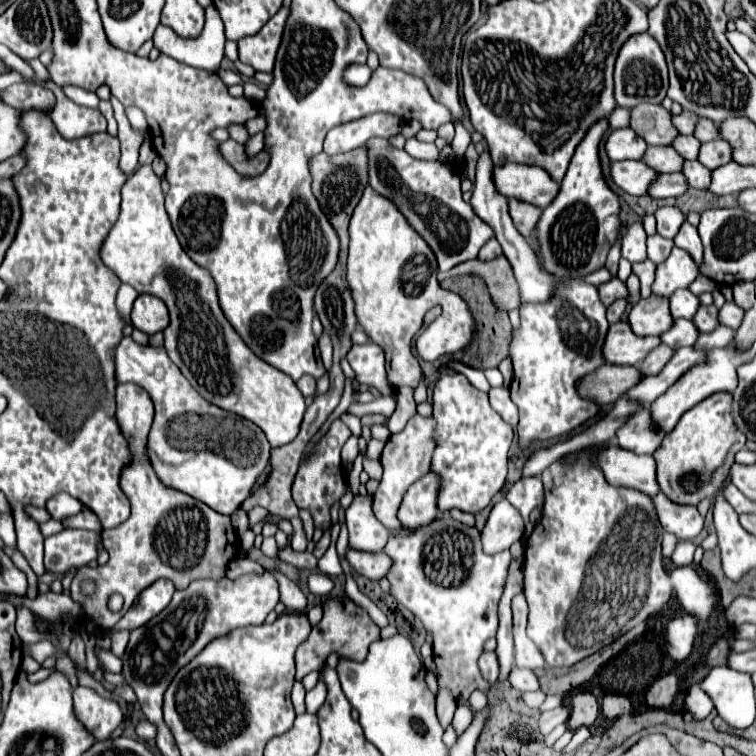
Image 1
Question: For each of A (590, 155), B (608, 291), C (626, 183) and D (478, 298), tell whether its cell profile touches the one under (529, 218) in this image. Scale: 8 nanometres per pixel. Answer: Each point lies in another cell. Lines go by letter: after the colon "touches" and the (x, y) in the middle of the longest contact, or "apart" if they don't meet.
A: touches (538, 220)
B: apart
C: apart
D: apart

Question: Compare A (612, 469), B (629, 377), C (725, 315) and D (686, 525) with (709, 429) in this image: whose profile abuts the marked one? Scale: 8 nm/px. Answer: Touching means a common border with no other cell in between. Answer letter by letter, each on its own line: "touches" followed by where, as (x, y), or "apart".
A: touches (656, 473)
B: apart
C: apart
D: touches (675, 501)

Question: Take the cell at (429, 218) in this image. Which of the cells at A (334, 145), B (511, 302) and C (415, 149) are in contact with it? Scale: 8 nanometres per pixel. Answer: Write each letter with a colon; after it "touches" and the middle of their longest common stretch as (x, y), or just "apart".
A: touches (376, 137)
B: touches (457, 264)
C: touches (418, 157)

